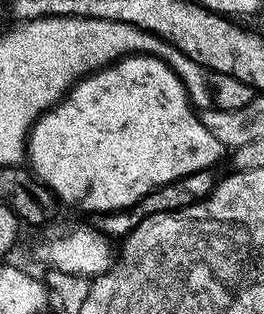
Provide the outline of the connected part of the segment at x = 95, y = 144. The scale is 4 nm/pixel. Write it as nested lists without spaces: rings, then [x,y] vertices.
[[[133,53],[77,81],[33,123],[28,135],[26,161],[31,176],[44,188],[51,189],[61,206],[103,215],[129,209],[158,187],[182,179],[182,175],[212,169],[225,153],[224,145],[200,122],[174,70],[162,59]]]

